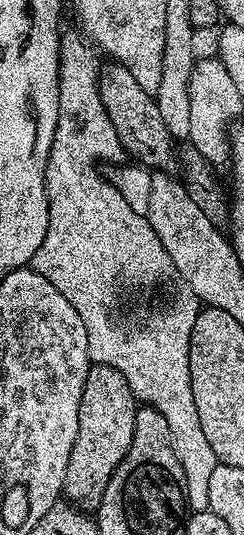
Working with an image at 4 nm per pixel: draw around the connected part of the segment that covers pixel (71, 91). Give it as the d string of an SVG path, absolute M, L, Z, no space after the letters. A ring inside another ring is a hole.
M77 49L71 50L70 53L68 50L67 55L62 56L59 63L59 123L55 123L55 139L51 143L51 151L47 159L47 171L45 172L45 190L49 200L47 235L43 235L43 243L39 246L39 251L35 251L31 267L36 273L43 275L43 279L47 279L47 283L53 284L55 291L59 291L59 295L63 295L63 299L67 299L67 303L71 303L71 307L75 307L75 311L79 311L79 319L83 319L83 327L87 327L87 347L89 348L90 362L95 365L115 367L115 371L119 371L119 375L123 375L123 379L127 379L127 383L138 402L141 405L155 407L155 411L159 411L159 415L163 415L163 419L167 419L167 427L171 427L175 455L183 467L185 499L188 508L193 513L203 513L209 507L207 495L211 484L211 471L215 471L215 467L219 462L215 451L211 451L211 443L207 443L207 435L203 435L203 426L199 424L199 411L195 411L195 395L191 395L189 340L191 339L191 331L195 327L195 319L199 309L195 304L193 294L181 287L178 287L166 301L157 301L154 305L149 302L149 292L152 289L159 288L160 285L167 284L171 279L174 280L175 274L173 265L169 262L167 251L163 251L163 243L159 243L159 235L155 235L155 231L151 231L151 223L147 223L147 219L143 219L143 215L135 215L135 211L131 211L131 203L127 203L127 199L123 199L123 195L119 195L119 191L113 186L112 180L105 178L104 181L97 174L97 161L118 160L117 162L120 162L122 160L120 157L123 157L123 150L119 138L115 133L115 128L111 125L107 111L104 110L103 99L100 98L100 87L95 83L95 75L93 79L93 61L89 57L81 57L81 53Z

